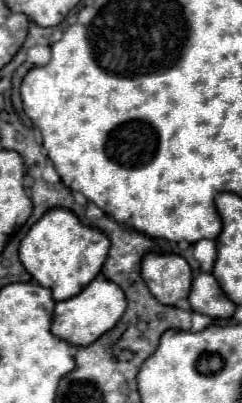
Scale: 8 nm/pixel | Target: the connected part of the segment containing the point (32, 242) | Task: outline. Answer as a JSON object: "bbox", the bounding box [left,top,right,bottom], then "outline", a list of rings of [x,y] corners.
{"bbox":[19,208,109,300],"outline":[[[53,208],[31,226],[21,240],[19,258],[25,270],[45,288],[53,292],[53,300],[69,300],[77,296],[91,280],[97,278],[109,252],[109,238],[97,228],[83,226],[79,218],[65,208]]]}

